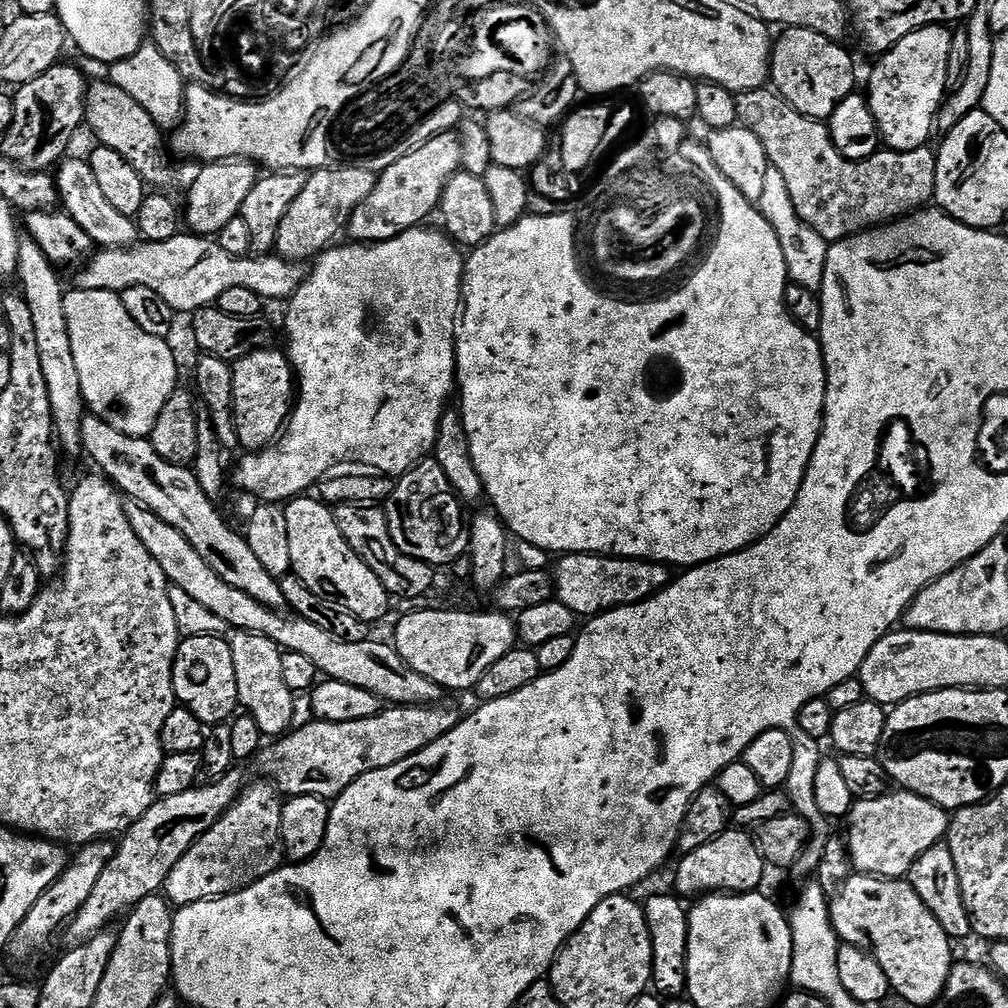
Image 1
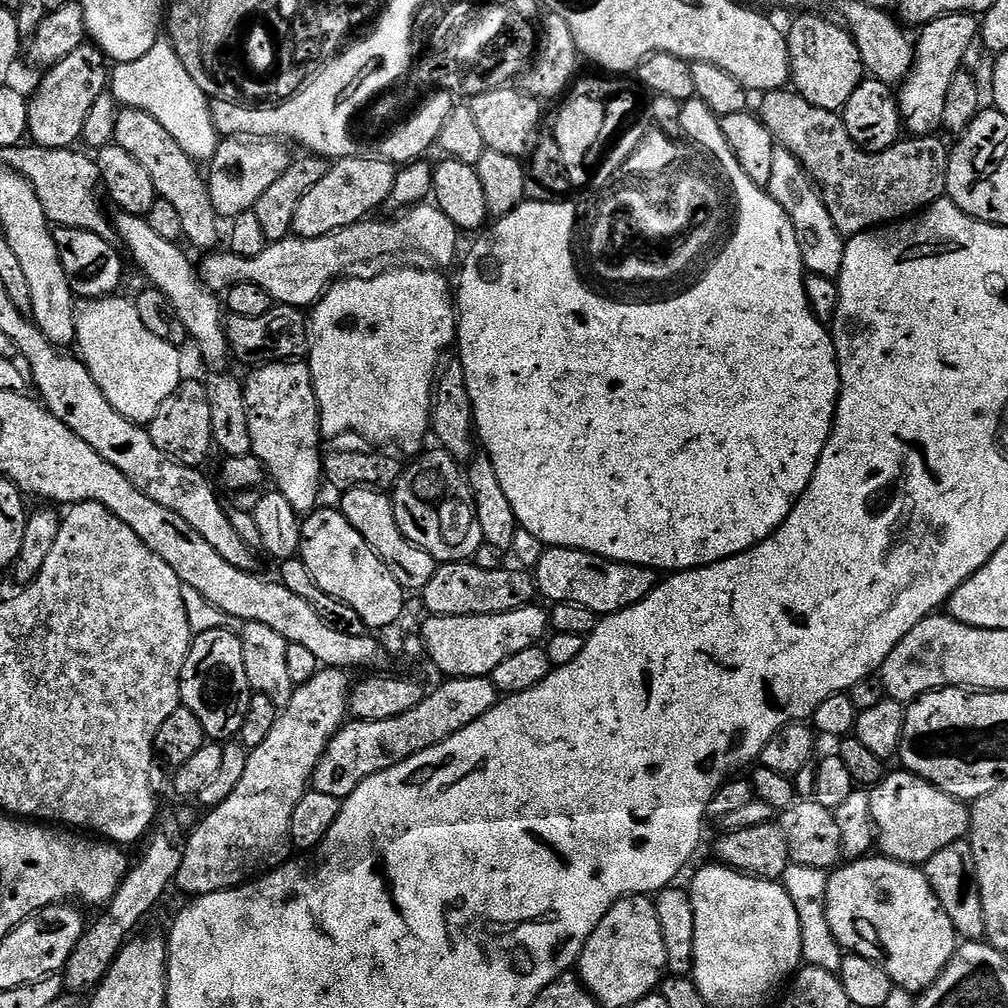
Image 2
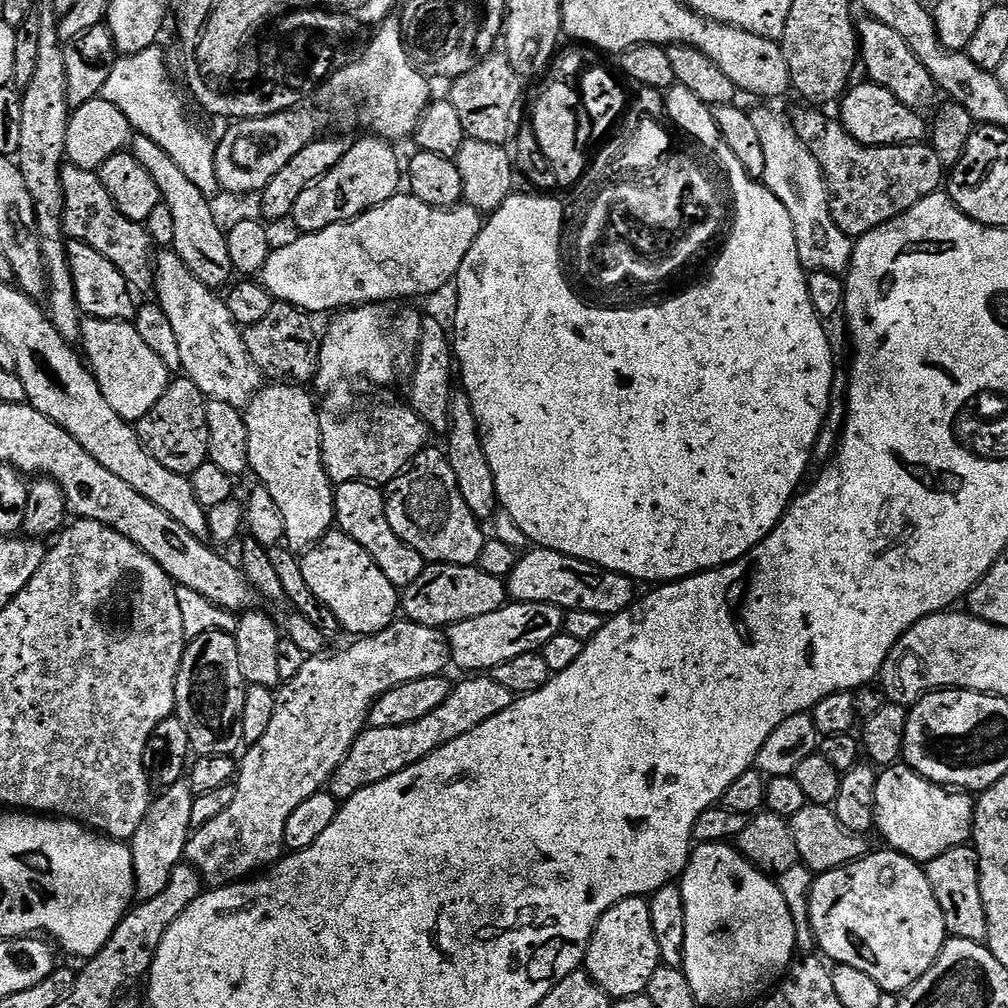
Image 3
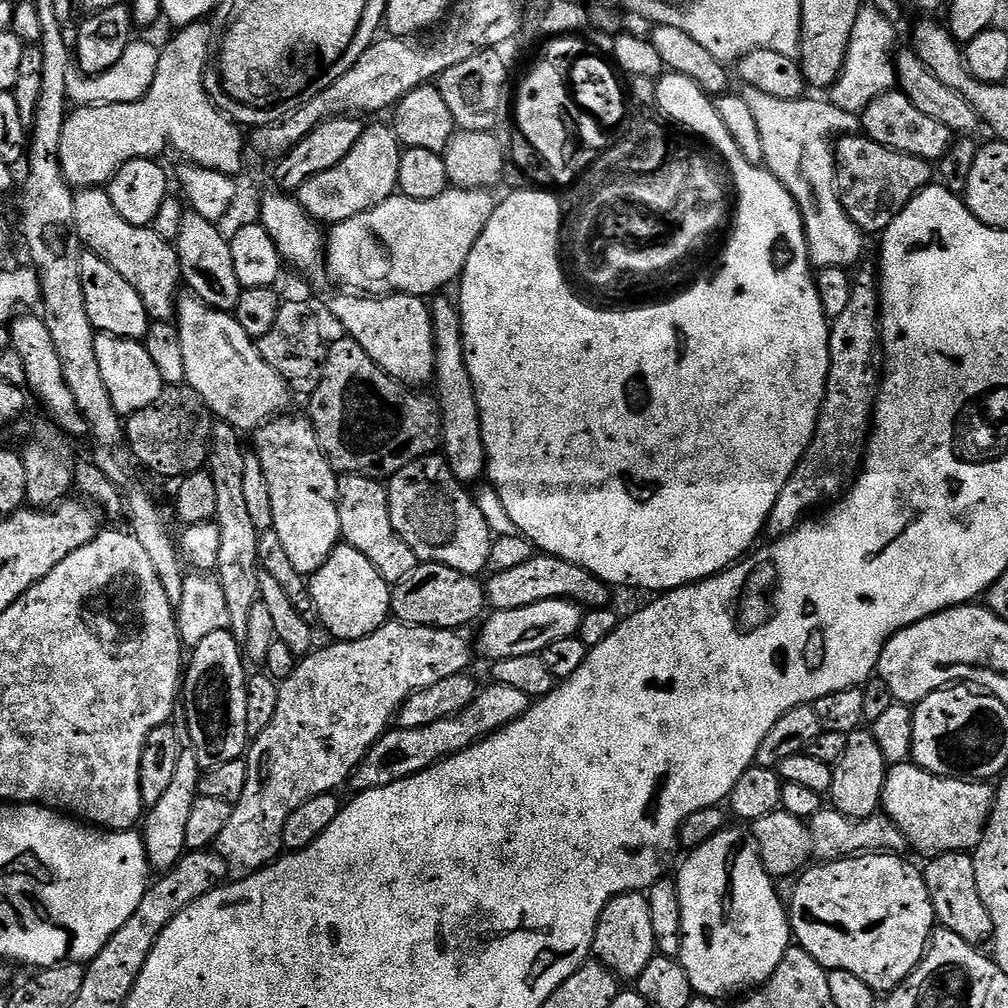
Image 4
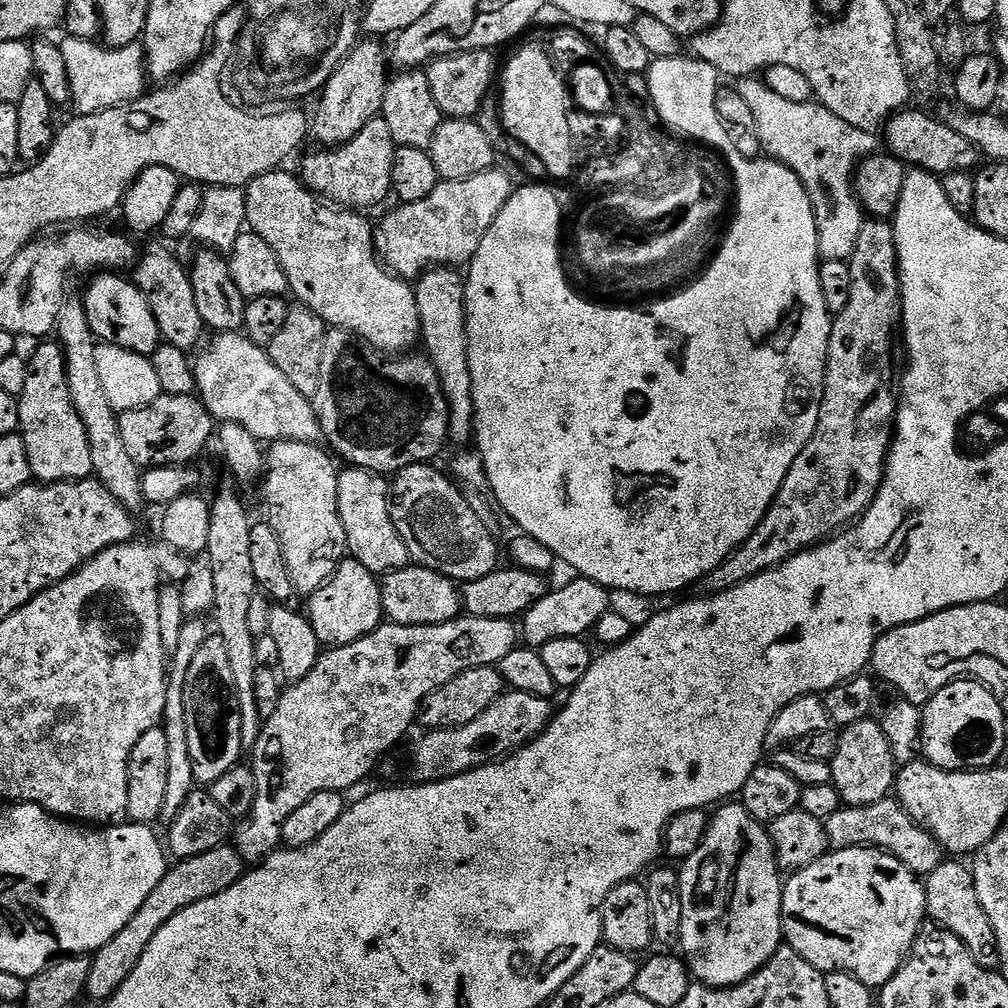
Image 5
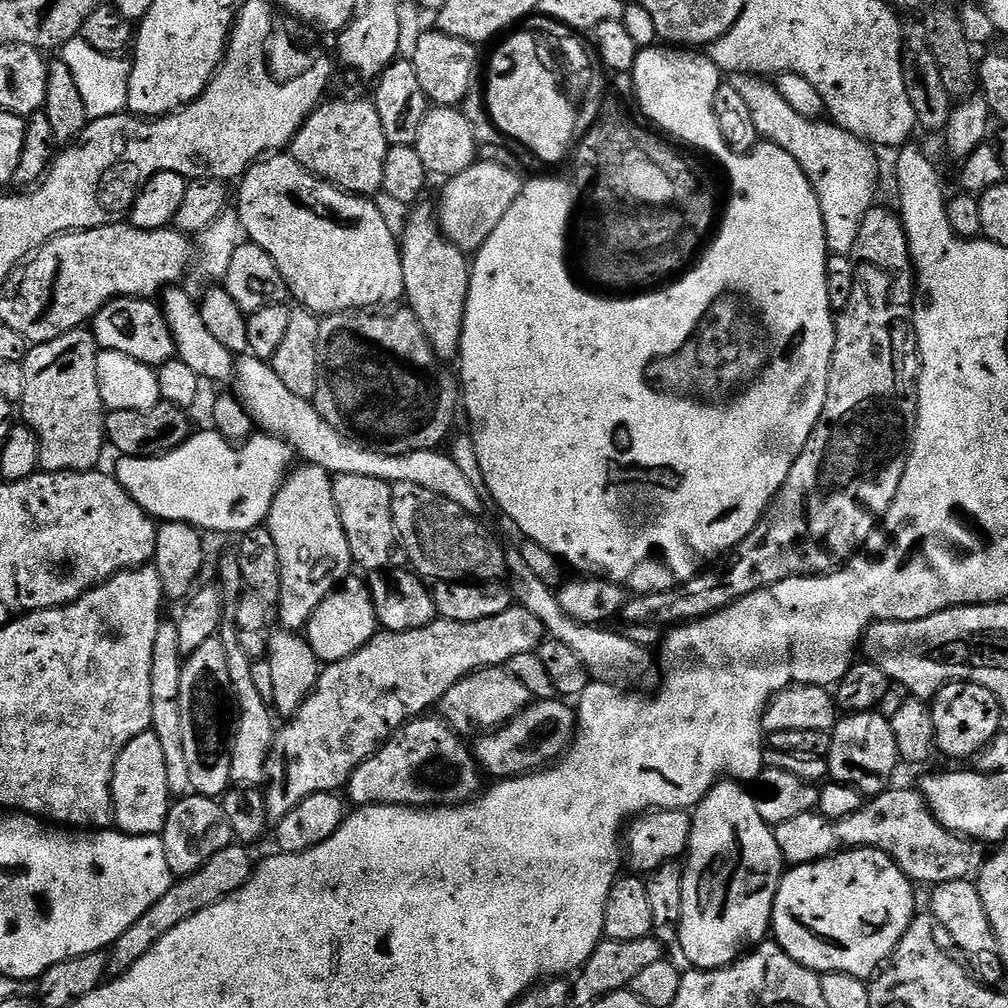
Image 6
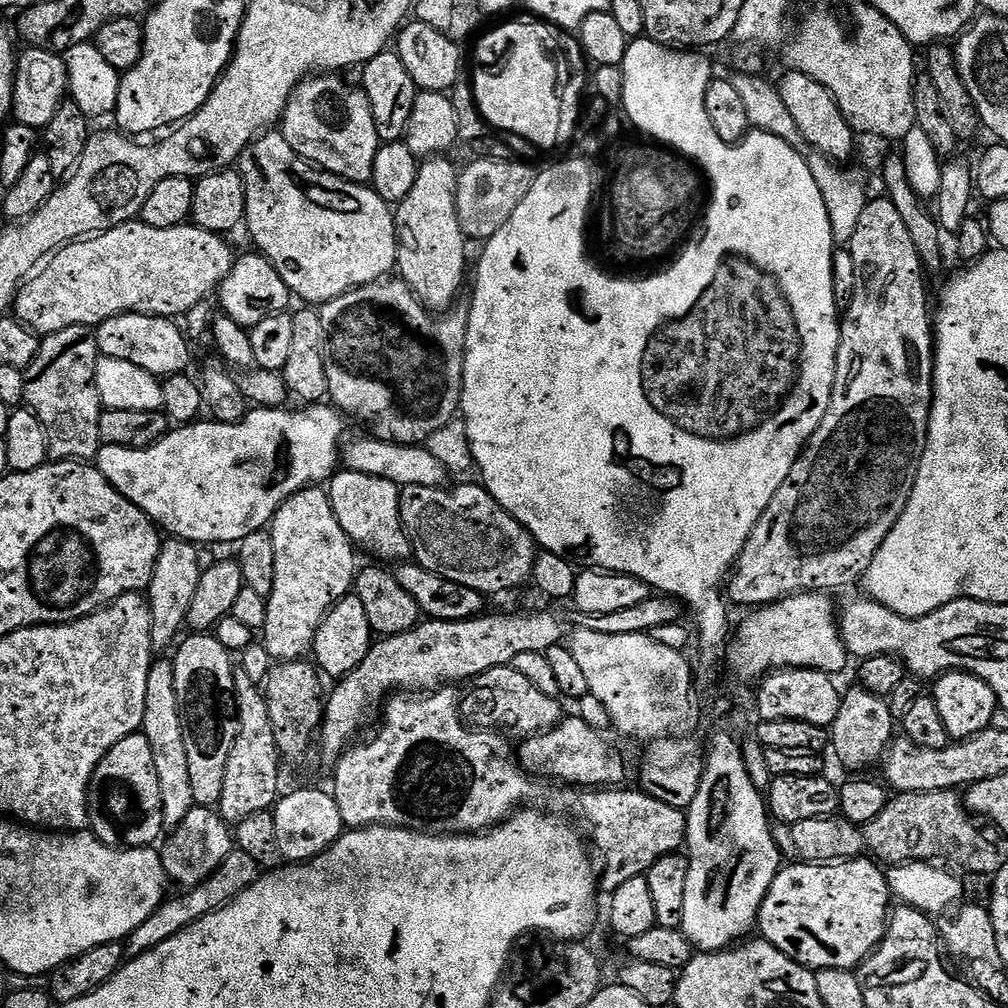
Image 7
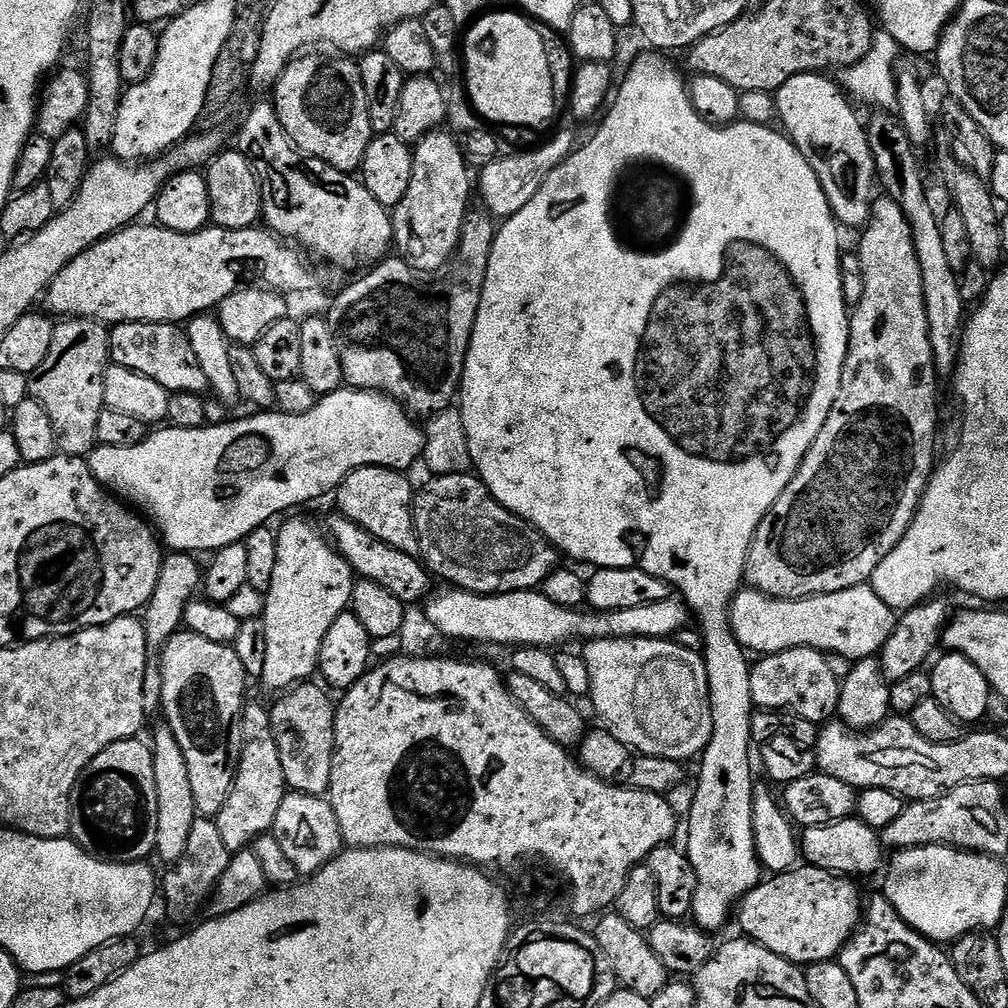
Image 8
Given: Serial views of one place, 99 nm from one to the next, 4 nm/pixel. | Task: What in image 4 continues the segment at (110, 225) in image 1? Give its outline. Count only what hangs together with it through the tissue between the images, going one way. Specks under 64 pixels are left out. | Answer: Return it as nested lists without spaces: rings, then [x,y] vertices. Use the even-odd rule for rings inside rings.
[[[186,294],[177,301],[176,325],[181,339],[182,358],[185,360],[185,383],[207,403],[213,417],[225,424],[234,425],[237,431],[252,432],[268,419],[289,409],[287,406],[292,399],[291,388],[262,358],[259,345],[238,325],[235,315],[208,307],[196,297]]]

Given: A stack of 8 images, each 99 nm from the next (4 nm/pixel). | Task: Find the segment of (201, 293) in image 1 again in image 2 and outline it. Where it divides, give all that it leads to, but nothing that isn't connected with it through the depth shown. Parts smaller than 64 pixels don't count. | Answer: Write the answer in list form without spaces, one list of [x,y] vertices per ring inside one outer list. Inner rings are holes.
[[[421,202],[415,206],[405,207],[396,213],[398,214],[393,220],[374,220],[376,218],[372,218],[367,222],[340,228],[331,236],[310,238],[309,240],[291,238],[292,240],[280,240],[277,244],[269,243],[256,256],[247,258],[235,254],[227,254],[228,256],[208,254],[205,255],[208,257],[205,258],[204,265],[198,268],[198,276],[204,288],[212,294],[223,293],[236,284],[253,284],[268,297],[269,301],[285,308],[304,310],[315,304],[329,285],[347,277],[351,273],[348,271],[358,267],[359,264],[372,264],[375,260],[396,260],[392,262],[400,266],[411,266],[416,270],[429,270],[428,268],[440,268],[443,264],[450,263],[452,259],[454,259],[453,261],[457,259],[458,229],[435,206],[428,202]]]

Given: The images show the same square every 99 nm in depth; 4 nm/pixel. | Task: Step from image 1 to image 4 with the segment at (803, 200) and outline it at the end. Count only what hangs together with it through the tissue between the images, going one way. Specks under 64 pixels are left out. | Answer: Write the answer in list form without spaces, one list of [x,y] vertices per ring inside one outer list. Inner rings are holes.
[[[845,134],[835,141],[836,193],[848,217],[865,234],[883,234],[898,214],[934,180],[934,168],[922,158],[902,154],[868,139],[863,134]]]

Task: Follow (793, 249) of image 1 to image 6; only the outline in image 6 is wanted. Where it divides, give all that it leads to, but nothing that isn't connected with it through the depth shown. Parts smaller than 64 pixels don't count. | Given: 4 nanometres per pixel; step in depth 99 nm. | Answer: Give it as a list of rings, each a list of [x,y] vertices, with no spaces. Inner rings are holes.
[[[734,72],[726,82],[734,86],[734,91],[744,99],[746,106],[750,106],[750,114],[754,118],[754,126],[758,126],[761,141],[786,150],[786,154],[790,154],[790,158],[802,166],[822,210],[829,253],[833,256],[851,256],[854,242],[858,242],[858,230],[862,230],[866,214],[874,207],[875,200],[872,199],[876,196],[876,183],[880,180],[877,149],[862,138],[854,138],[854,134],[827,119],[811,120],[798,114],[798,110],[794,110],[794,106],[782,98],[771,79]]]

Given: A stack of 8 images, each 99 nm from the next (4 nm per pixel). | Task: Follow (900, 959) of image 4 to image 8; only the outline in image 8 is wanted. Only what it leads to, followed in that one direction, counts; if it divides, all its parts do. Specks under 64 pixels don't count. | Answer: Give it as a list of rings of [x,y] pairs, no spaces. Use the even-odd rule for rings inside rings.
[[[797,866],[791,872],[782,872],[768,879],[750,889],[740,901],[738,916],[740,912],[740,928],[744,931],[741,933],[792,964],[807,966],[823,960],[836,960],[862,919],[862,896],[860,900],[859,890],[852,885],[855,883],[851,879],[833,876],[831,872],[823,872],[811,866]]]

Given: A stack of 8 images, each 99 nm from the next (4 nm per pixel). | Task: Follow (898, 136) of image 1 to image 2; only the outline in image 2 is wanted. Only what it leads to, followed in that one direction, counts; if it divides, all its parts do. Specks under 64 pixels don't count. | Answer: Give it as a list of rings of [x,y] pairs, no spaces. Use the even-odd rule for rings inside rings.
[[[955,12],[952,16],[943,16],[937,20],[931,20],[929,24],[923,25],[923,27],[919,29],[919,32],[920,41],[918,41],[917,44],[915,41],[914,44],[914,59],[906,75],[903,77],[902,83],[899,85],[898,90],[900,90],[900,93],[897,95],[895,93],[894,103],[900,116],[901,125],[903,125],[907,131],[909,128],[909,130],[912,131],[909,133],[911,133],[913,137],[924,138],[929,135],[928,124],[931,124],[936,103],[941,97],[943,74],[944,72],[955,73],[957,69],[963,65],[960,63],[963,62],[964,55],[968,52],[968,47],[971,46],[972,40],[974,44],[978,36],[978,20],[975,15]]]

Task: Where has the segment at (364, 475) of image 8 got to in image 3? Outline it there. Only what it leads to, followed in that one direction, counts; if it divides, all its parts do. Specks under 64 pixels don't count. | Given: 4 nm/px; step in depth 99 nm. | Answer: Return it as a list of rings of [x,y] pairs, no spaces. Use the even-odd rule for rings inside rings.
[[[355,480],[339,485],[334,492],[334,524],[339,531],[345,532],[374,562],[378,562],[378,570],[390,578],[392,585],[398,590],[403,590],[410,586],[422,574],[426,567],[426,561],[418,550],[414,550],[406,542],[394,534],[394,529],[390,526],[390,518],[386,518],[386,502],[384,492],[377,485],[366,480]]]

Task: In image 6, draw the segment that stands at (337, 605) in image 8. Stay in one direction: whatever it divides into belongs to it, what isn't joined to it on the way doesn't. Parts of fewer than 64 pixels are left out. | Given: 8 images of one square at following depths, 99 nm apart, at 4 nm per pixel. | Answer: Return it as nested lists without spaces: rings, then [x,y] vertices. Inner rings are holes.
[[[301,463],[289,471],[285,481],[280,485],[278,494],[268,511],[266,527],[274,534],[274,543],[278,545],[278,562],[282,570],[282,594],[278,611],[279,623],[293,630],[307,629],[310,614],[318,610],[318,602],[326,598],[353,571],[350,542],[346,542],[346,530],[342,530],[342,518],[338,518],[338,506],[334,506],[334,476],[320,465]]]

